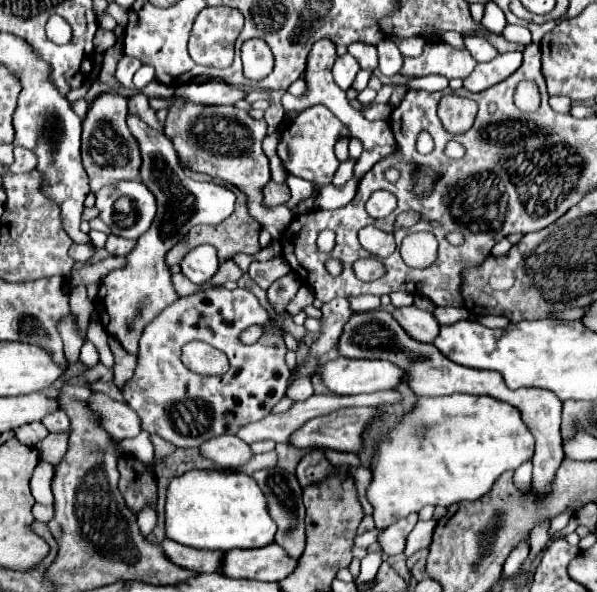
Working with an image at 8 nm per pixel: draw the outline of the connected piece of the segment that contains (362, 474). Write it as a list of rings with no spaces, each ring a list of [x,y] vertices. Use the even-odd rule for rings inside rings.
[[[351,467],[351,477],[355,477],[355,481],[357,481],[357,489],[359,489],[359,501],[361,501],[361,505],[363,505],[363,511],[367,513],[367,515],[371,515],[373,513],[373,507],[371,507],[371,503],[367,501],[367,487],[369,487],[369,483],[371,483],[371,471],[367,469],[367,467]]]

